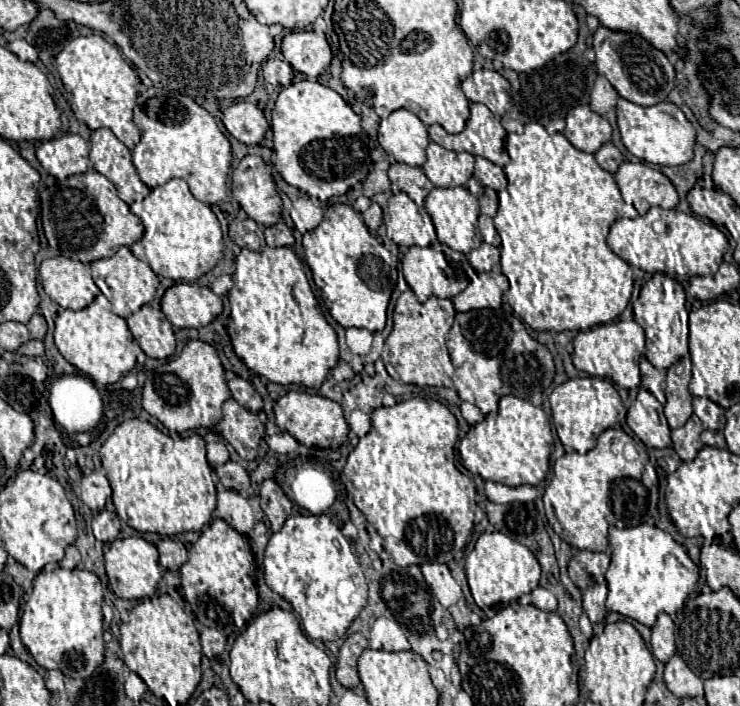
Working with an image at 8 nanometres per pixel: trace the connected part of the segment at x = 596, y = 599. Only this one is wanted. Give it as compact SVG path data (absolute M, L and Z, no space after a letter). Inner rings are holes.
M592 584L590 588L586 588L582 592L582 604L584 604L584 612L590 618L592 624L598 624L604 620L606 616L606 584Z

